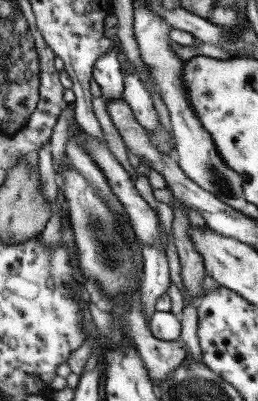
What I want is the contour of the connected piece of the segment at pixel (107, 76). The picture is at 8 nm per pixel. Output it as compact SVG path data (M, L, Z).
M118 50L101 57L94 67L93 75L105 102L124 97L125 77Z

